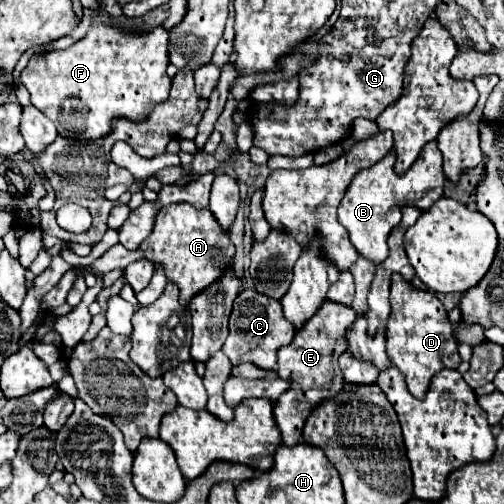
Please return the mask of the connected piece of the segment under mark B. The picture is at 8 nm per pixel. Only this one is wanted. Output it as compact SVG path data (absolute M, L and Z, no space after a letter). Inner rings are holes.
M430 141L422 155L412 163L412 167L398 175L394 171L396 153L394 149L378 163L368 169L362 169L350 181L346 195L338 207L338 221L348 229L350 241L360 255L374 263L382 263L388 257L386 239L400 223L400 207L404 205L418 205L422 199L422 211L426 211L434 201L444 195L444 173L442 173L442 153L438 153L436 141Z

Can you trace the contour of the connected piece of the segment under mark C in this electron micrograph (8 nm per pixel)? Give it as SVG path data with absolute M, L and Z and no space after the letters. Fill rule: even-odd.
M244 289L234 299L234 309L230 315L230 335L224 341L222 351L228 355L232 365L240 363L254 363L262 369L276 369L276 351L282 345L288 345L294 337L296 329L286 321L282 313L280 301L274 301L256 289Z

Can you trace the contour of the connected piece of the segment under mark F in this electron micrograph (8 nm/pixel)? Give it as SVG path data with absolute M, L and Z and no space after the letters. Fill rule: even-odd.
M92 23L86 37L76 41L72 47L68 49L62 49L62 51L48 51L48 53L36 53L30 57L26 69L22 71L20 75L20 81L24 83L24 87L28 89L30 97L32 97L32 105L36 109L40 109L50 121L54 121L56 129L60 135L66 135L66 137L74 137L74 139L98 139L98 137L104 137L110 133L110 121L114 117L128 117L128 119L144 119L152 105L154 103L160 103L160 101L166 101L166 95L170 93L170 87L172 87L172 79L166 75L166 67L168 67L168 31L164 27L156 27L152 31L128 31L128 29L122 29L114 23Z

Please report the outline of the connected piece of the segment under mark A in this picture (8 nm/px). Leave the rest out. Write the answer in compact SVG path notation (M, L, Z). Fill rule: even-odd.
M190 203L168 205L168 207L160 209L160 213L156 217L156 223L154 223L152 235L146 241L142 241L142 245L138 249L133 251L124 249L122 245L114 245L104 255L94 259L90 265L86 265L86 267L72 267L70 271L64 273L64 277L58 281L58 285L54 285L50 289L50 293L46 293L42 309L52 311L52 309L64 305L70 287L78 279L78 273L82 273L82 277L86 277L88 273L104 275L104 273L108 273L112 269L124 269L132 261L137 261L142 259L142 257L146 257L146 259L150 259L154 263L162 263L164 265L166 277L180 287L180 303L186 307L188 301L196 293L206 289L206 285L214 283L222 275L222 271L232 263L234 243L230 241L228 233L220 229L218 221L214 221L214 215L208 209L196 209Z

